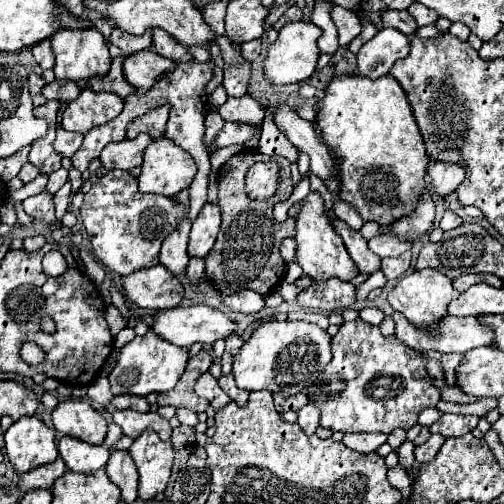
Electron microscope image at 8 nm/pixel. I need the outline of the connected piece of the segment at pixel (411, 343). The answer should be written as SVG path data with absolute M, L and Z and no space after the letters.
M395 312L393 314L395 320L395 338L401 340L403 344L407 344L413 350L419 352L427 352L427 350L437 350L437 352L455 352L455 354L463 354L471 348L477 346L491 346L493 344L493 332L487 326L481 326L477 322L477 318L455 318L455 316L443 316L435 326L427 328L427 330L419 330L417 326L411 326L411 322L407 322L407 318L403 318L403 314Z

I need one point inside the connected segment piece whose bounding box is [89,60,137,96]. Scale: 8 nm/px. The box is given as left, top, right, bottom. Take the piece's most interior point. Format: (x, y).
(115, 81)

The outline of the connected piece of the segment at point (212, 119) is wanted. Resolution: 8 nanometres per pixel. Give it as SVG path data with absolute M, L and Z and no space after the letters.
M217 112L207 114L207 118L205 118L205 136L203 136L203 144L207 146L207 154L213 154L217 150L217 146L211 146L211 142L215 142L215 134L219 134L223 124L225 124L225 120Z

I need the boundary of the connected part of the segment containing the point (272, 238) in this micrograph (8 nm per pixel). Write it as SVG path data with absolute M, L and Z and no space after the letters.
M243 150L233 154L217 172L219 208L223 214L223 222L221 222L217 242L205 258L205 268L215 288L221 290L223 294L235 294L239 290L255 290L257 294L265 294L265 292L271 292L277 286L277 282L285 276L285 262L279 256L279 246L283 238L295 234L295 222L289 218L285 224L277 224L273 218L273 204L279 200L287 200L289 194L293 192L290 162L282 156L276 156L280 177L279 190L273 200L255 202L245 194L247 168L253 166L255 162L268 160L275 159L261 154L259 150Z

